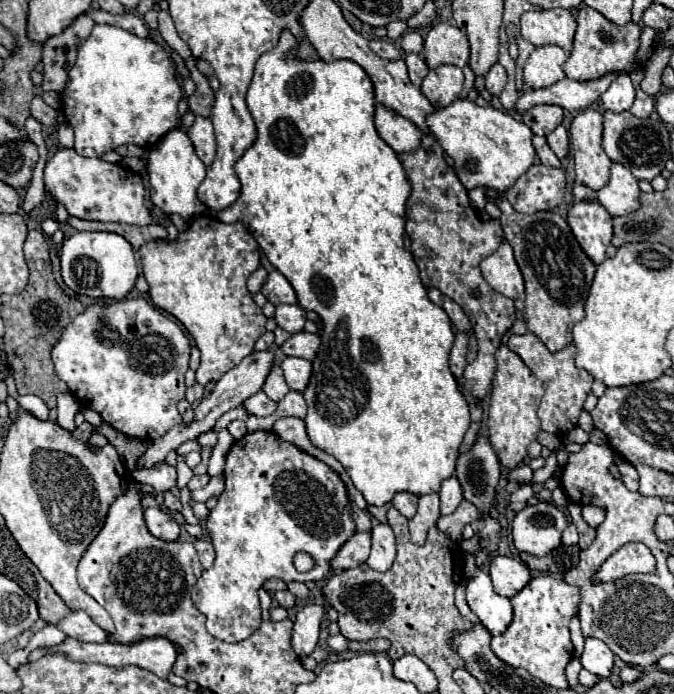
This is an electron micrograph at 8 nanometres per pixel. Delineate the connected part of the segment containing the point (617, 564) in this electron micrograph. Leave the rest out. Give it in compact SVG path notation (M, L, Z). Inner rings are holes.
M630 543L612 553L594 573L594 583L610 583L624 575L654 573L656 559L642 543Z

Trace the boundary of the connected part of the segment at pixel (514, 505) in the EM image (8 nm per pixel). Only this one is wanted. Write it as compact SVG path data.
M524 485L524 487L516 489L516 491L512 493L512 497L510 497L510 509L512 509L514 513L520 513L520 511L526 507L526 503L528 503L530 497L534 497L534 491L532 491L530 485Z

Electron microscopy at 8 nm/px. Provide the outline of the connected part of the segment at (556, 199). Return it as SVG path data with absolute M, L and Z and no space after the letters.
M542 163L532 165L510 189L502 193L520 213L548 211L562 203L566 177L562 169L552 169Z

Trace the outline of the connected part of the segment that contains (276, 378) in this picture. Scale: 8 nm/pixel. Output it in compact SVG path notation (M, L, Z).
M272 365L270 373L268 373L266 381L264 381L262 391L264 391L272 401L280 401L280 399L290 391L290 387L288 387L288 385L286 385L286 381L284 381L282 369L280 369L278 365Z

